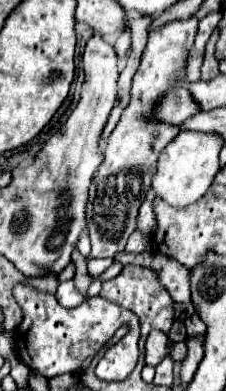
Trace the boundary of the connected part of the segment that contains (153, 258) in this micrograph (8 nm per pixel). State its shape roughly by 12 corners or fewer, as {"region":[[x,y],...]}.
{"region":[[119,251],[115,261],[157,271],[177,303],[191,303],[189,269],[161,253]]}

